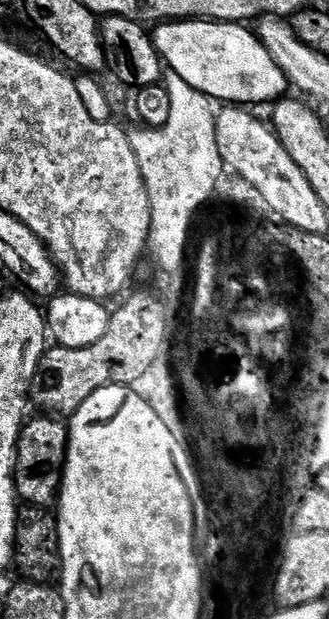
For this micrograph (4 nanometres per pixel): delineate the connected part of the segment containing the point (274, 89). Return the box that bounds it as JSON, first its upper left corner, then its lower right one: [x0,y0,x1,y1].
[152,18,288,106]

